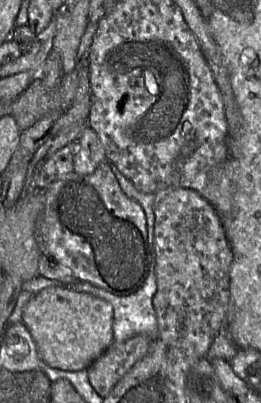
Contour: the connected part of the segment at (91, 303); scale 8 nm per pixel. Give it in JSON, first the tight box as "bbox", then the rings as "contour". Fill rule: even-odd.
{"bbox":[22,287,114,371],"contour":[[[48,287],[32,295],[26,304],[22,323],[34,339],[39,358],[48,366],[64,371],[81,371],[87,368],[114,342],[113,308],[107,301],[88,293],[62,287]]]}

